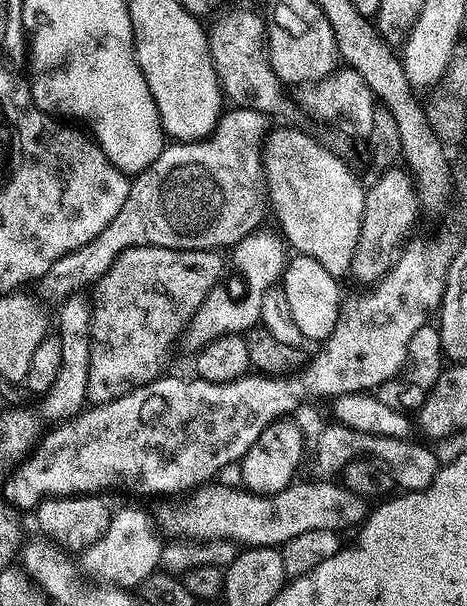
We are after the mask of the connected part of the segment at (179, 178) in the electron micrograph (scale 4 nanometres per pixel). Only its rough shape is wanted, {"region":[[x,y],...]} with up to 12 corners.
{"region":[[269,116],[171,142],[52,265],[69,297],[133,247],[233,248],[265,221]]}

